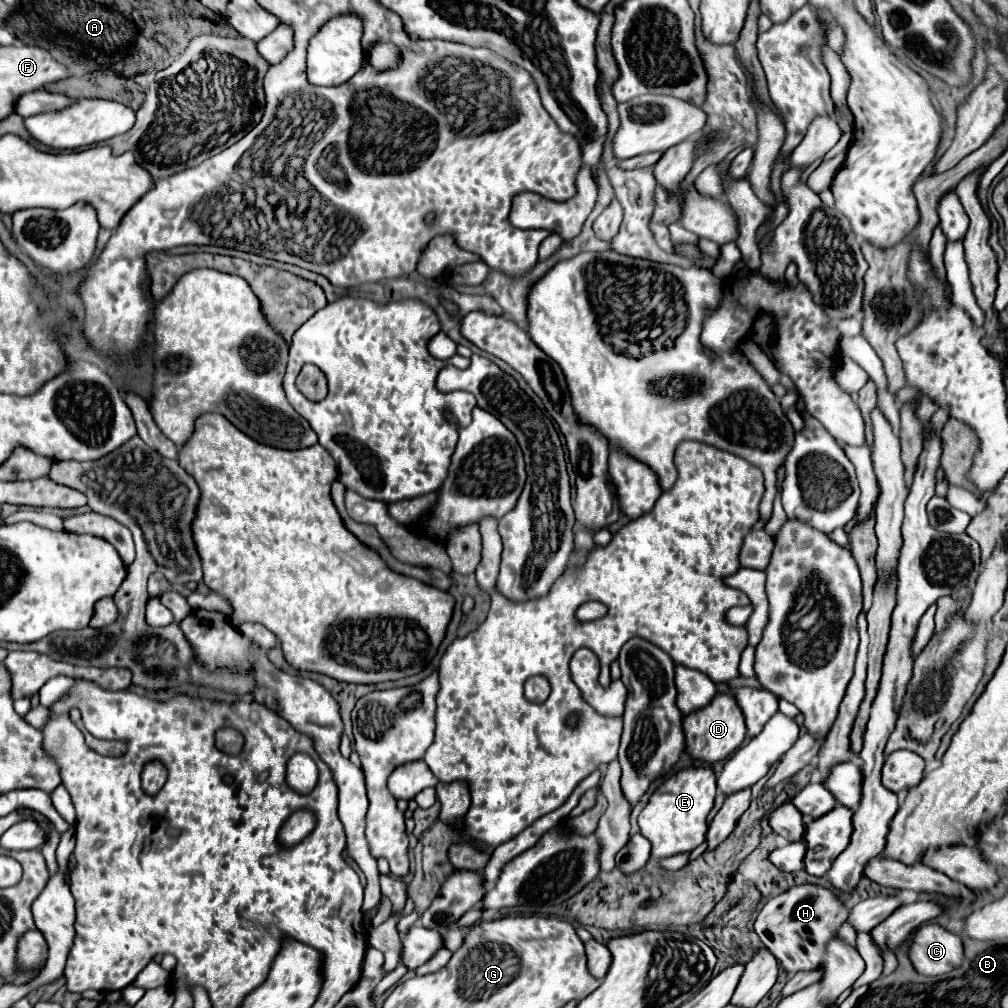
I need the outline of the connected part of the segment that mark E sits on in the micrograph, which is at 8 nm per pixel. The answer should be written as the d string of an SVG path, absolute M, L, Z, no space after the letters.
M694 767L682 769L670 779L666 779L656 793L652 793L648 805L638 817L640 833L652 843L652 855L658 859L674 857L680 853L690 853L704 843L706 837L706 819L714 807L716 797L716 777L712 769Z

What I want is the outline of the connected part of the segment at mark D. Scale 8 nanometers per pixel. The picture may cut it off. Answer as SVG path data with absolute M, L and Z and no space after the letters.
M718 693L710 705L704 709L688 715L684 719L684 737L686 737L686 753L696 759L696 761L706 761L706 763L716 763L726 759L730 753L734 753L746 737L746 725L744 725L744 715L740 707L736 705L732 695Z

